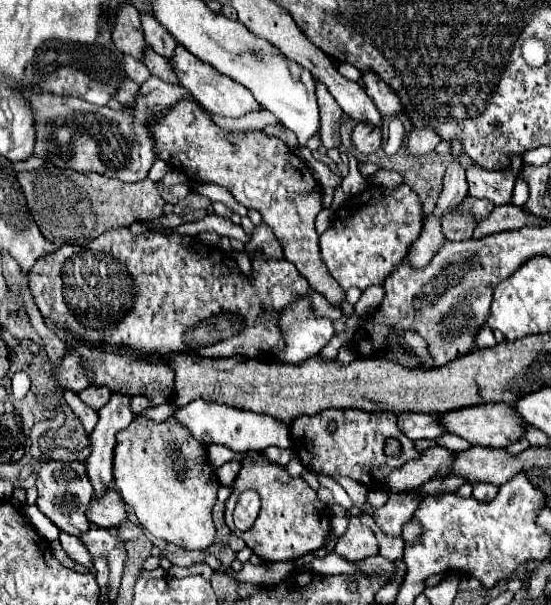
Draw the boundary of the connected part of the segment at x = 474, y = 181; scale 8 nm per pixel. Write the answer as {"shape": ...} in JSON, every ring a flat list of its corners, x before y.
{"shape":[[518,155,511,157,511,169,508,173,506,171,488,171,474,163,472,167,466,169,466,181,468,181,470,195,478,197,478,199,490,199,494,205,510,203,512,189,514,189,522,165,522,156]]}

